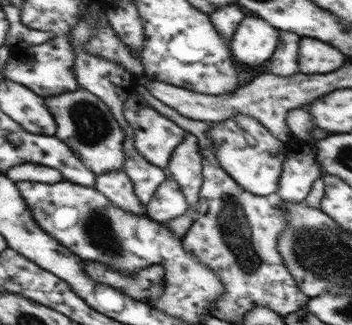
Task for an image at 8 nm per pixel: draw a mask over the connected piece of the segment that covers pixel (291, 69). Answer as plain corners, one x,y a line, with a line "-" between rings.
282,31
279,37
276,51
272,54
271,59
262,67
262,73
274,74
280,77
290,77
298,73
298,45
301,37
295,33

